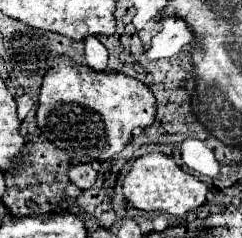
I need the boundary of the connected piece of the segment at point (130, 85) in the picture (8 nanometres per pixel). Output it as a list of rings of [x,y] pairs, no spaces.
[[[61,56],[57,66],[43,78],[37,126],[49,142],[65,150],[73,160],[91,164],[117,156],[129,144],[133,134],[155,124],[155,114],[155,96],[143,82],[117,72],[95,72]]]

